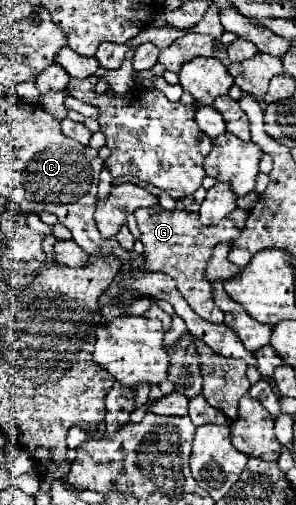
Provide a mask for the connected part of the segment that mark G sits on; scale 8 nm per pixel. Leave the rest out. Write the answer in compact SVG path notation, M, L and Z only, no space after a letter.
M139 208L135 210L135 218L141 230L141 242L145 246L145 262L151 272L163 272L171 276L181 296L189 302L189 306L205 320L213 324L223 324L223 312L213 302L211 284L205 278L205 264L213 254L213 246L217 242L229 242L239 236L239 230L231 220L221 220L215 226L203 226L199 214L191 214L185 210L161 210L155 208Z

